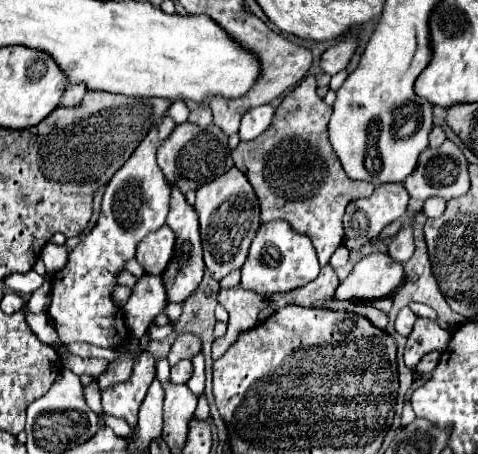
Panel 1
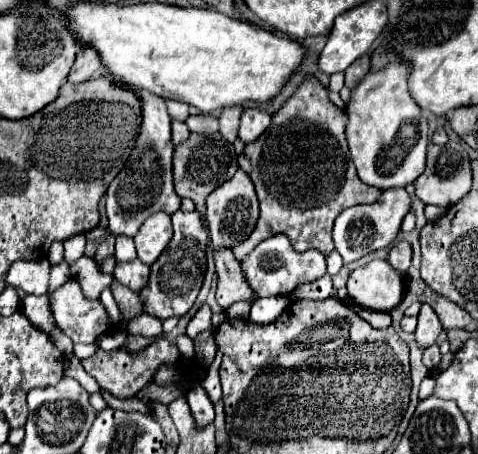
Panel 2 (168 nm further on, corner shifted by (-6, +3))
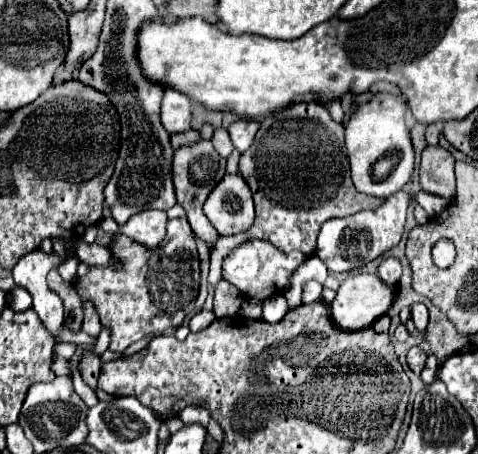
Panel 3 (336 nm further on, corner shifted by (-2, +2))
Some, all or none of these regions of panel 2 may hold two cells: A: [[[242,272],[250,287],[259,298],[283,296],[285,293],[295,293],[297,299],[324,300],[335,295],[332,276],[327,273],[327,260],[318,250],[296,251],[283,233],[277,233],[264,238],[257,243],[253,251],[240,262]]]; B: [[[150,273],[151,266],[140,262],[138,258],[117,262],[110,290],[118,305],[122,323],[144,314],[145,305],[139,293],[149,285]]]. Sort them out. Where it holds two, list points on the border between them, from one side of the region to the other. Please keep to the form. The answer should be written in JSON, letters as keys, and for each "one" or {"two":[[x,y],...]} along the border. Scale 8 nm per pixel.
{"A":{"two":[[326,271],[316,280],[305,282],[292,291]]},"B":{"two":[[114,278],[126,286],[138,294]]}}

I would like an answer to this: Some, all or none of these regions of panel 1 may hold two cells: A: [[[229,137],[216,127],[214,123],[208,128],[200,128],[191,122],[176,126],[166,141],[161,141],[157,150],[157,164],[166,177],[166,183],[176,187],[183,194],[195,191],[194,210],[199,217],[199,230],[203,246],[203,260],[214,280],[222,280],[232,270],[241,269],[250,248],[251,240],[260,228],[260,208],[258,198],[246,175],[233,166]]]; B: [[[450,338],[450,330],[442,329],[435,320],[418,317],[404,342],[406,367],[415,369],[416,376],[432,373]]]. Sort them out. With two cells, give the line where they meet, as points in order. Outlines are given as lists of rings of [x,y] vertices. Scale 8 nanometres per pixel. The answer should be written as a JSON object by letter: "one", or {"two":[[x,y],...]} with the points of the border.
{"A":{"two":[[233,167],[217,178],[204,183],[195,191]]},"B":{"two":[[440,351],[428,351],[415,364],[415,368]]}}

